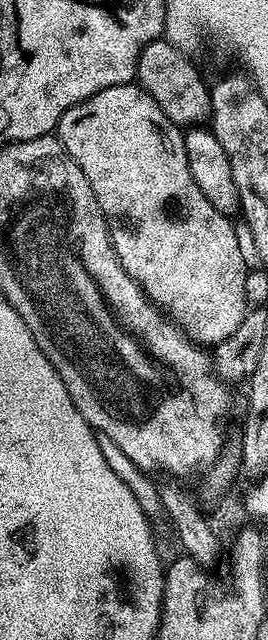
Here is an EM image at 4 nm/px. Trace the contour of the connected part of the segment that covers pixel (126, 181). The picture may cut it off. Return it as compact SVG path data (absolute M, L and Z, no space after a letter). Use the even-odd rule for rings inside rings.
M136 83L99 90L91 98L71 106L55 129L67 154L83 170L91 190L103 210L119 262L146 296L172 320L190 340L198 345L216 346L243 322L247 305L243 282L247 265L241 240L233 229L234 221L219 214L203 198L187 166L187 150L182 129L159 110L155 98Z

